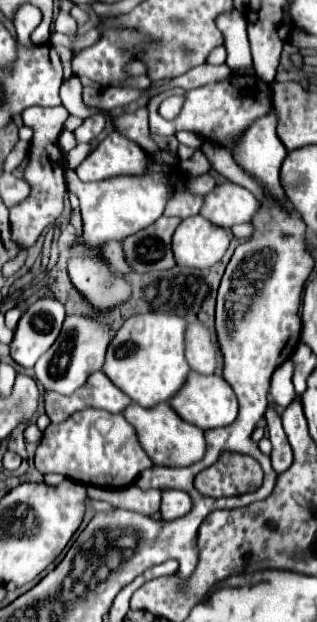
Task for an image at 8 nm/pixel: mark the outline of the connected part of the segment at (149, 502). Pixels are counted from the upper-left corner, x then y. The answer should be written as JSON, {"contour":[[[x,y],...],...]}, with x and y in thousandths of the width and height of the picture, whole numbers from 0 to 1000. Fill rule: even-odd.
{"contour":[[[426,778],[382,788],[274,785],[274,797],[293,804],[350,807],[369,817],[394,817],[451,830],[489,830],[508,817],[508,788],[438,788]]]}

